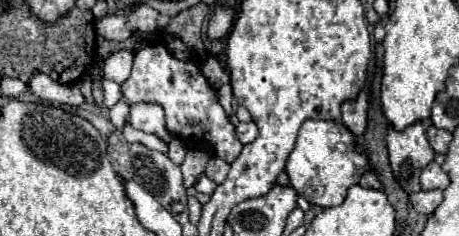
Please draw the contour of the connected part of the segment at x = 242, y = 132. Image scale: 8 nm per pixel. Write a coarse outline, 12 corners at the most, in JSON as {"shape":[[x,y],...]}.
{"shape":[[240,122],[236,136],[242,144],[254,142],[258,126],[254,122]]}

